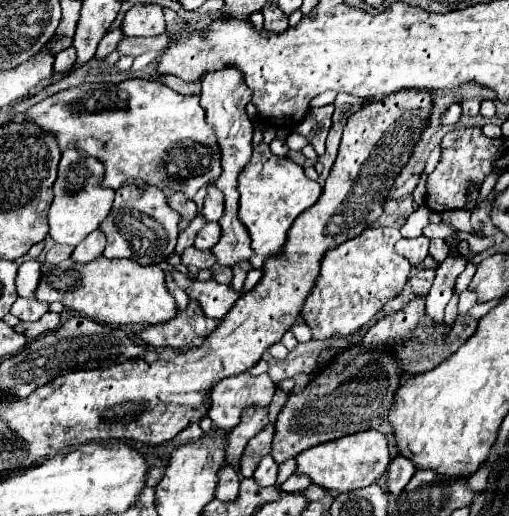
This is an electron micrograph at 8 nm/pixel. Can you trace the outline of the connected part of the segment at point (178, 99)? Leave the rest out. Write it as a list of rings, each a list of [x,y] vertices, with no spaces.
[[[126,79],[116,85],[92,83],[92,85],[66,89],[30,107],[28,121],[34,121],[46,131],[52,131],[52,135],[56,135],[60,143],[60,149],[64,149],[70,141],[74,141],[80,147],[80,151],[104,161],[106,165],[104,187],[110,189],[120,189],[126,179],[138,177],[148,185],[162,189],[166,197],[172,197],[172,193],[182,191],[192,199],[200,187],[216,181],[222,173],[216,133],[214,127],[206,123],[206,113],[200,107],[200,97],[176,93],[174,89],[166,87],[160,81]]]

